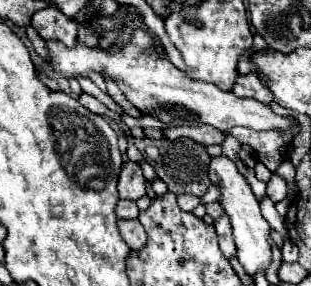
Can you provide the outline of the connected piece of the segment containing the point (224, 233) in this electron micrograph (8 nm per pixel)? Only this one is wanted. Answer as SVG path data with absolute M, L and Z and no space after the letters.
M223 215L221 219L215 221L215 229L217 229L217 237L219 237L219 247L223 251L223 255L227 259L233 259L237 255L235 243L233 243L233 235L231 235L231 221L227 219L227 215Z

